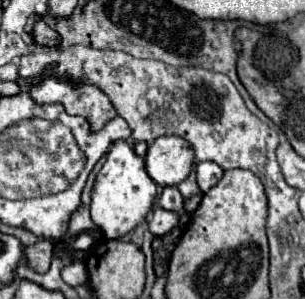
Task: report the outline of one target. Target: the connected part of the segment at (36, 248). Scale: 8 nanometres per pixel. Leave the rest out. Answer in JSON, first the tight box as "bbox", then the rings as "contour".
{"bbox":[25,240,53,274],"contour":[[[41,240],[29,248],[25,248],[25,256],[29,260],[29,266],[39,272],[45,274],[49,270],[51,264],[51,256],[53,256],[53,242],[51,240]]]}

